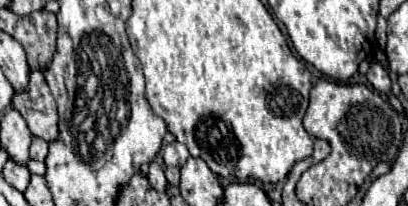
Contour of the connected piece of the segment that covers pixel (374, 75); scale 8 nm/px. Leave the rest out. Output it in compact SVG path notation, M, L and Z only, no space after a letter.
M371 63L369 71L367 71L367 81L373 85L373 89L377 89L381 93L391 91L391 79L389 79L387 71L379 63Z

